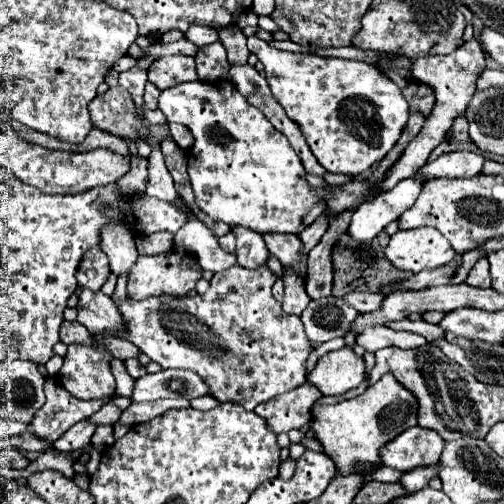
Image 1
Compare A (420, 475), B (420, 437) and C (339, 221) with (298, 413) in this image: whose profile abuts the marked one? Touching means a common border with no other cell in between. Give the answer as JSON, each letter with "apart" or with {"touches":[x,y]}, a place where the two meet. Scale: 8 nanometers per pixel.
{"A":"apart","B":"apart","C":"apart"}

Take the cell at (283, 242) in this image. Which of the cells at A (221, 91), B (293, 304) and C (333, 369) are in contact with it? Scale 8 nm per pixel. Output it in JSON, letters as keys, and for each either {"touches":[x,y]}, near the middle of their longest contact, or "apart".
{"A":{"touches":[278,231]},"B":{"touches":[294,270]},"C":"apart"}

